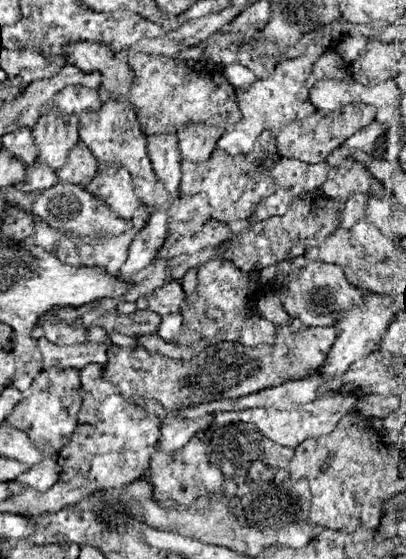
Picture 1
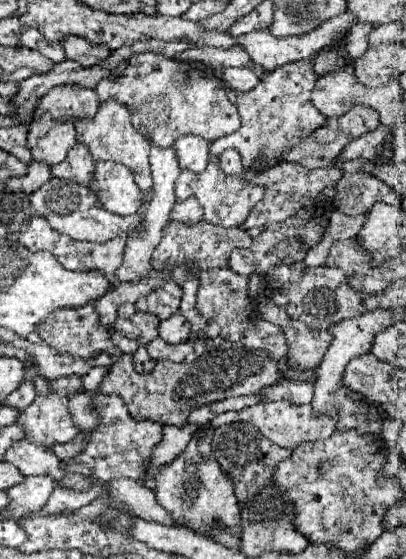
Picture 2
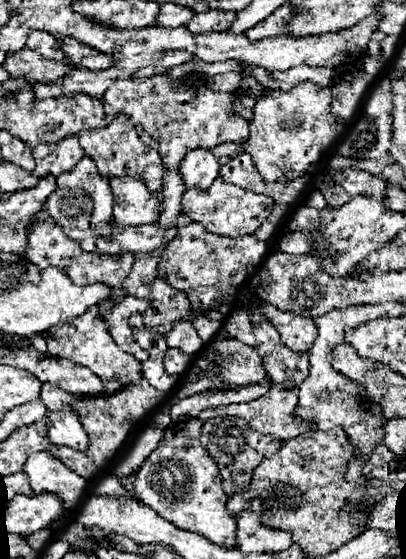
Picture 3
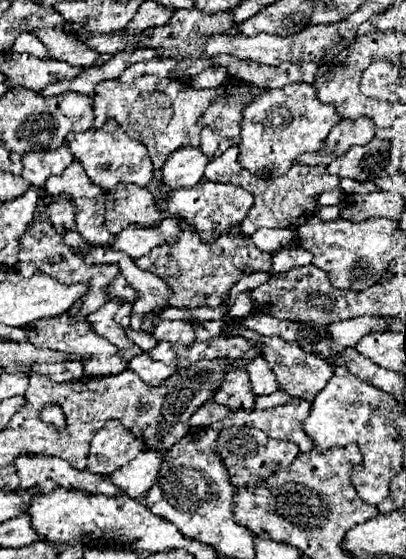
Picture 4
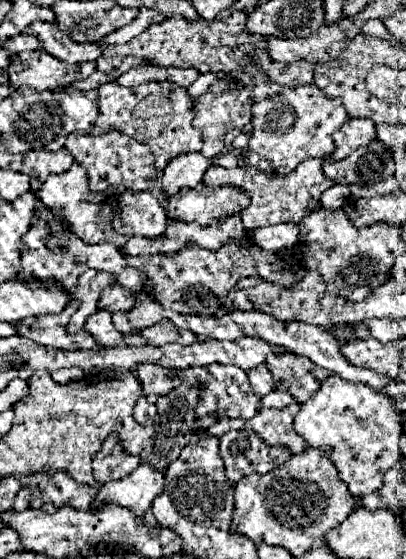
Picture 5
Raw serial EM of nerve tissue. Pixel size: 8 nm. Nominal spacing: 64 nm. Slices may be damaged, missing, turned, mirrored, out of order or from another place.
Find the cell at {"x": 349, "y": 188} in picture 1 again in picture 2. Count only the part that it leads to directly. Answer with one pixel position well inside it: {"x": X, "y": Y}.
{"x": 356, "y": 193}

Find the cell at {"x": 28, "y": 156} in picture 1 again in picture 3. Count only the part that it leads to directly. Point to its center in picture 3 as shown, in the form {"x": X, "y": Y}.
{"x": 15, "y": 152}

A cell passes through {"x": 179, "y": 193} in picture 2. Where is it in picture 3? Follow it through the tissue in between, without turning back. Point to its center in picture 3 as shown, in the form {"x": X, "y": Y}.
{"x": 225, "y": 210}

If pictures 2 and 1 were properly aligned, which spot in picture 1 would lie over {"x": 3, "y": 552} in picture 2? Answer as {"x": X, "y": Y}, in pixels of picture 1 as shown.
{"x": 4, "y": 546}

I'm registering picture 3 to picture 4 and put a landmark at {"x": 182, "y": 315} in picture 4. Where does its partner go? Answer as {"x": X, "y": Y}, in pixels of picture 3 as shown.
{"x": 190, "y": 322}

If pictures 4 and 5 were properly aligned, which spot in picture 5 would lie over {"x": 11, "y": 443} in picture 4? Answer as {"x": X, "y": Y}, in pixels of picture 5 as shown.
{"x": 11, "y": 448}

